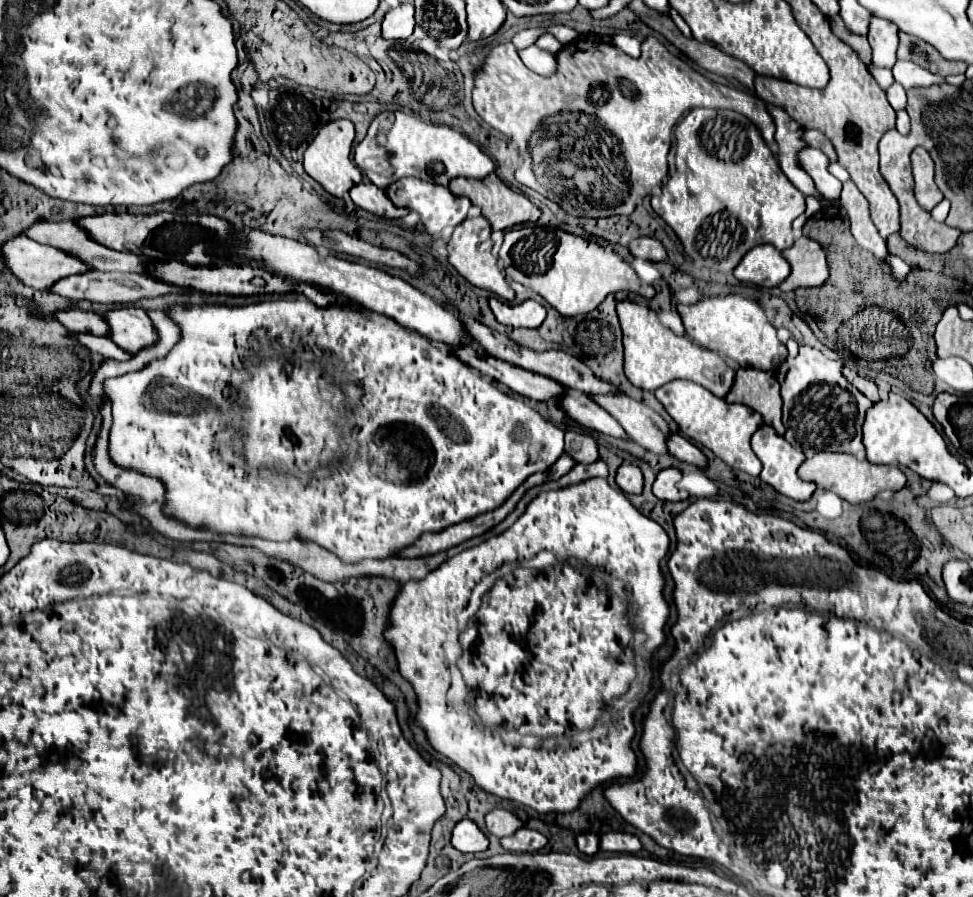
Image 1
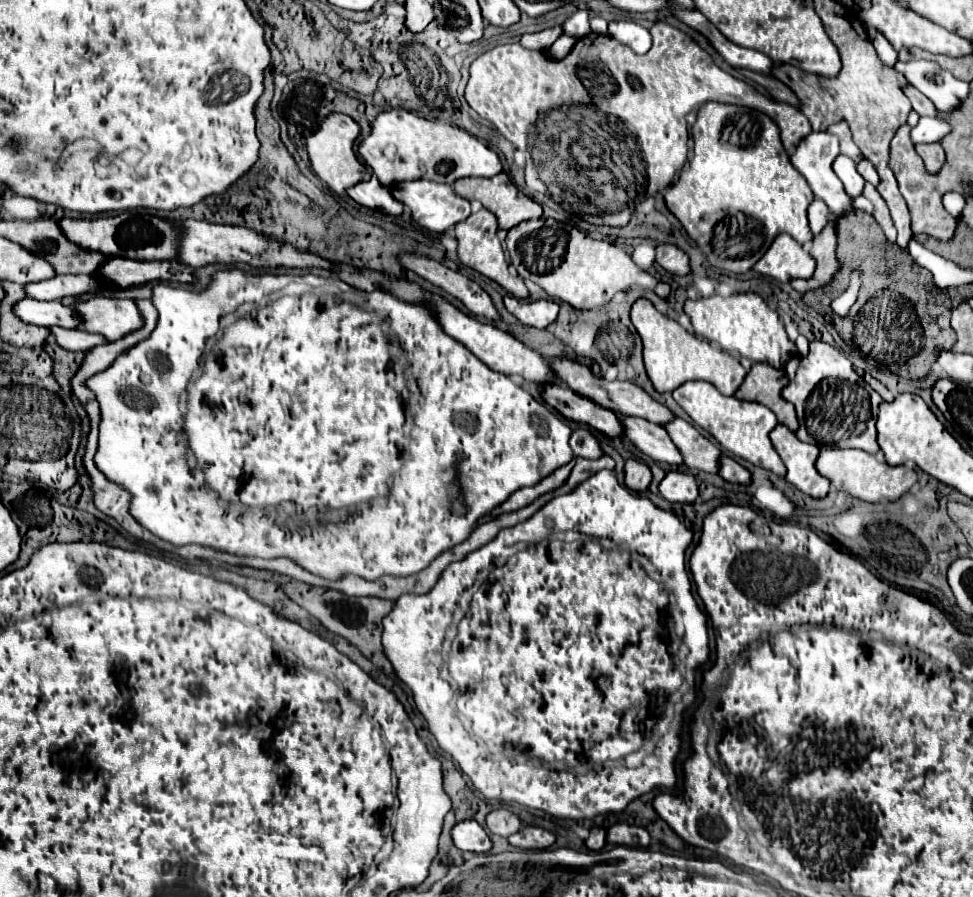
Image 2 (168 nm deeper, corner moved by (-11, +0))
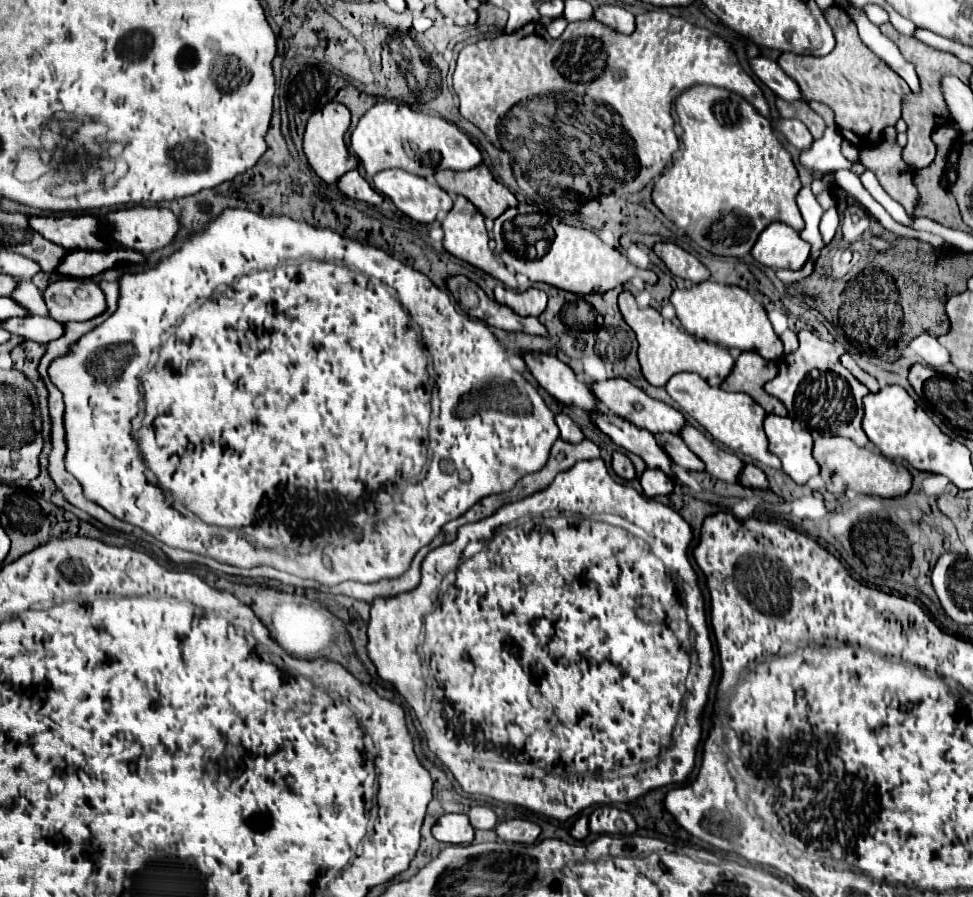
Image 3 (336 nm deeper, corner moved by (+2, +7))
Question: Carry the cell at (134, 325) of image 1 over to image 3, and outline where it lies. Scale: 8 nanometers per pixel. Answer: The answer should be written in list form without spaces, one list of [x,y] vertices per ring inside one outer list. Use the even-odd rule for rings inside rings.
[[[64,278],[48,284],[44,290],[48,312],[58,322],[84,322],[106,310],[102,290],[94,282]]]

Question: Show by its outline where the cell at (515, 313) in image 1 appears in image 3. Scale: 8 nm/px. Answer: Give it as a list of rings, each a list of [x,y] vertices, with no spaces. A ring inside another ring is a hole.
[[[496,286],[494,298],[498,304],[512,308],[520,316],[540,316],[546,308],[546,292],[538,288],[528,288],[526,292],[514,292],[514,290]]]

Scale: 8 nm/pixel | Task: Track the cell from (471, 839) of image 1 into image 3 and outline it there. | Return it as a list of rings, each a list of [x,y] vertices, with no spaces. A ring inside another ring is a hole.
[[[444,814],[432,828],[436,840],[446,844],[470,844],[474,838],[474,828],[466,814]]]

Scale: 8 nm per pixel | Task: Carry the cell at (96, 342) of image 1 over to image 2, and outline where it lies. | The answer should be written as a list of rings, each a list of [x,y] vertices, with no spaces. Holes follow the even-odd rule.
[[[51,327],[51,333],[57,337],[57,343],[69,351],[89,351],[97,345],[105,345],[107,339],[97,333],[89,333],[85,329],[63,329]]]

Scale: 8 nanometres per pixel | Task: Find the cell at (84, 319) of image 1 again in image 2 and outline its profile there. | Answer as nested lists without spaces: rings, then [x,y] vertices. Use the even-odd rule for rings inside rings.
[[[23,299],[15,307],[15,315],[23,319],[25,323],[31,325],[43,325],[43,327],[67,327],[67,329],[77,329],[83,325],[81,315],[63,305],[61,301],[37,301],[37,299]]]

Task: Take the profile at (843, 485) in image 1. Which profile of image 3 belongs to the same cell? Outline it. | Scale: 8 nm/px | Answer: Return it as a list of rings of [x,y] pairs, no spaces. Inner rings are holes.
[[[817,430],[812,431],[812,436],[812,454],[820,464],[820,476],[830,492],[844,492],[846,488],[852,488],[858,494],[872,494],[880,498],[900,498],[908,494],[912,486],[912,474],[904,466],[894,464],[880,452],[858,448],[850,438],[844,436],[822,434]]]

